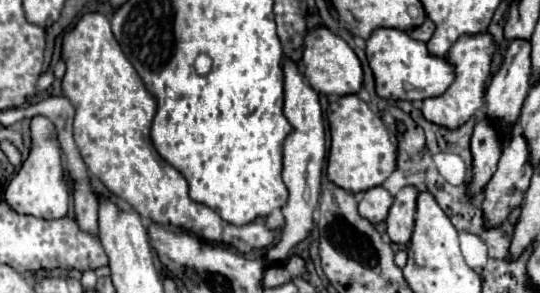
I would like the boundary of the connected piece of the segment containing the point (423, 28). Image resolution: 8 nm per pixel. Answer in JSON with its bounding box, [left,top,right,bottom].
[409,18,435,42]

